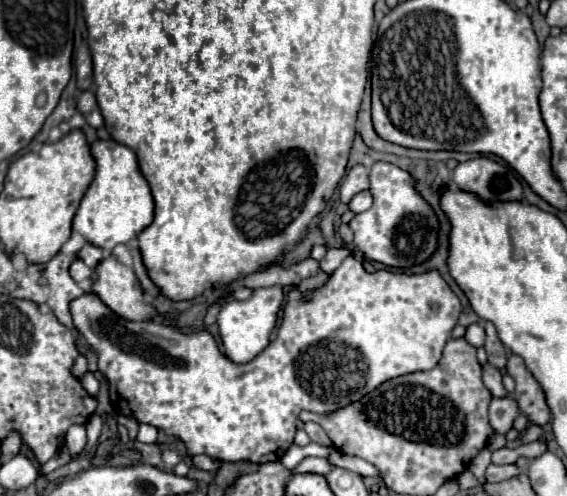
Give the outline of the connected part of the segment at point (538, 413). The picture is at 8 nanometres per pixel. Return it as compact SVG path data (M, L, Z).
M512 354L508 358L506 364L508 374L514 378L516 382L516 390L514 390L514 398L520 404L520 410L528 416L530 422L534 424L546 424L550 420L550 408L546 404L546 396L544 390L540 388L540 384L536 382L536 378L526 370L524 360L516 354Z

